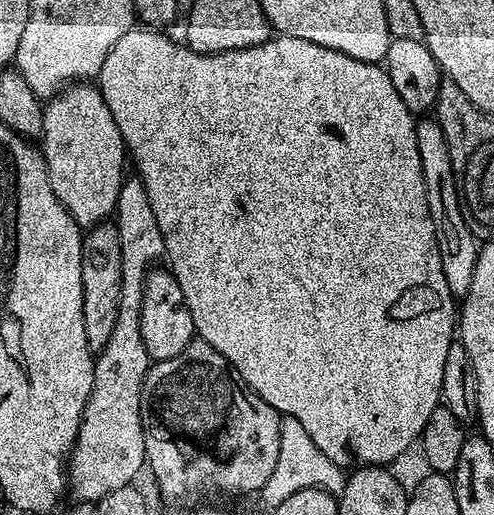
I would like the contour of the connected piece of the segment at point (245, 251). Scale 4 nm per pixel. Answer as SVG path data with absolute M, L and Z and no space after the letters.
M144 26L133 27L132 31L122 34L118 42L114 42L114 50L106 54L106 62L102 62L102 70L98 77L98 87L106 106L110 106L110 114L118 126L120 136L124 140L127 155L136 163L138 179L146 186L146 194L150 198L150 206L154 209L154 218L158 218L158 230L162 230L164 251L170 271L175 276L178 286L182 286L182 294L186 306L192 315L196 327L196 336L205 340L218 354L227 358L237 376L248 385L251 391L257 392L264 401L284 416L293 416L302 422L306 434L314 438L314 446L326 454L334 463L345 470L359 468L378 468L392 466L395 460L407 447L419 441L424 435L426 424L436 408L441 407L444 390L444 371L448 365L450 346L458 332L458 304L452 295L450 286L446 286L446 274L442 274L442 258L440 247L436 241L436 227L428 209L426 198L426 182L422 174L422 158L418 158L418 142L416 141L416 120L414 113L408 109L406 102L398 98L398 90L394 90L394 82L390 82L387 71L379 63L368 64L358 58L350 58L338 50L330 50L326 46L318 46L314 42L306 42L306 38L294 38L287 34L273 35L272 39L234 52L220 52L218 55L206 56L189 48L187 43L175 44L168 36L158 30L149 30Z

